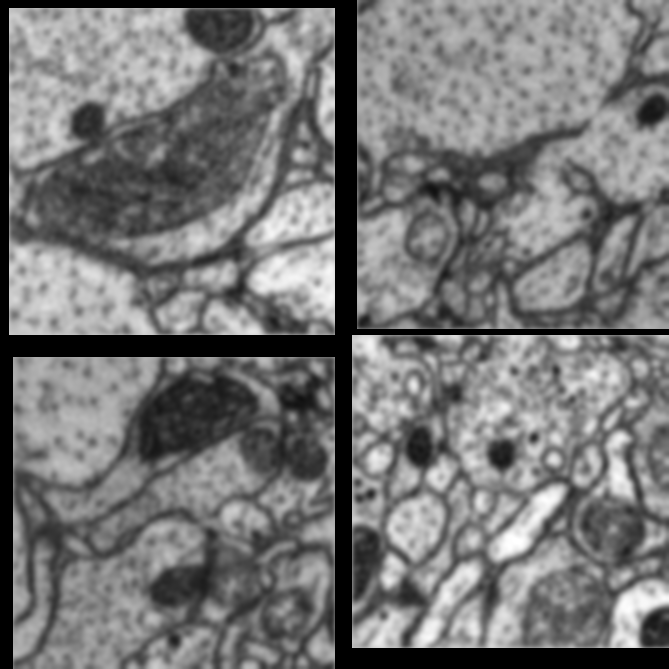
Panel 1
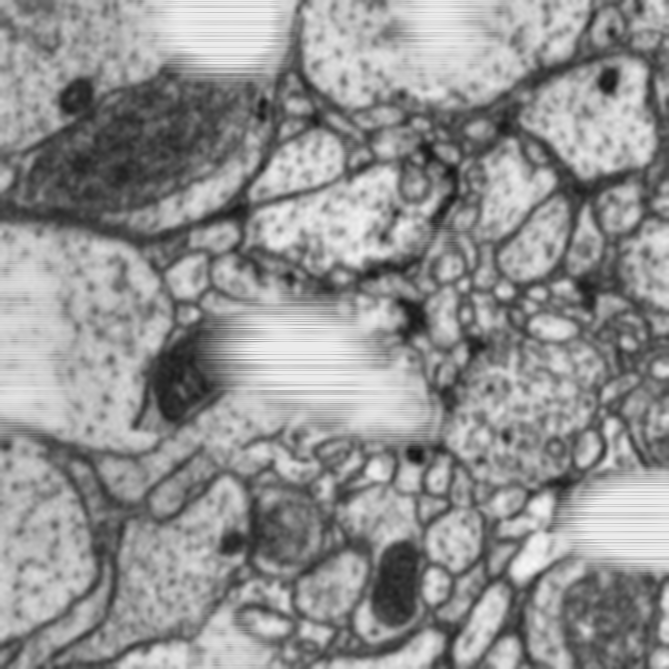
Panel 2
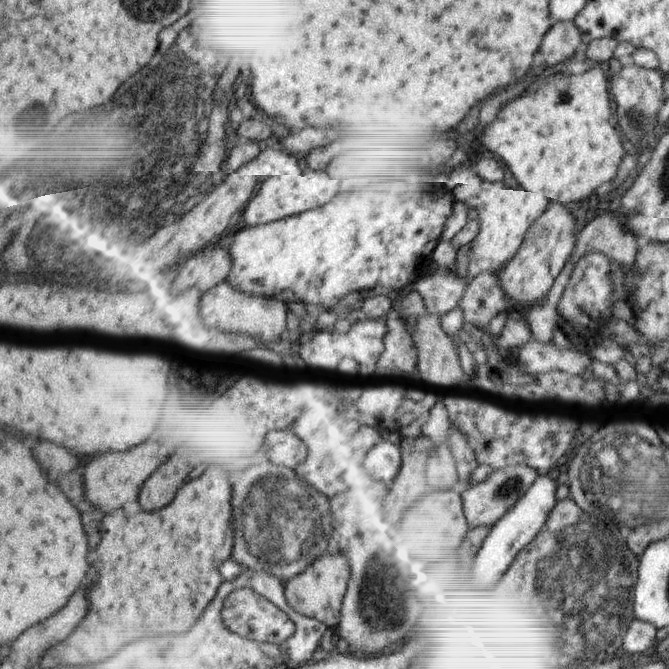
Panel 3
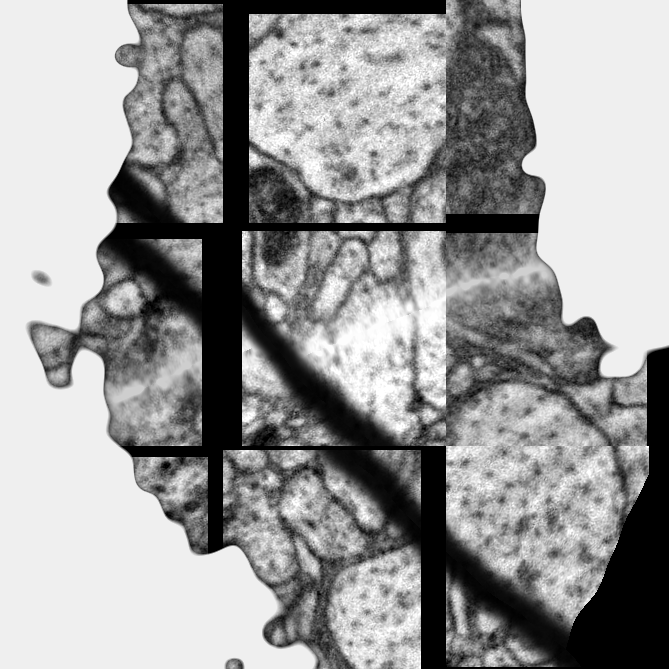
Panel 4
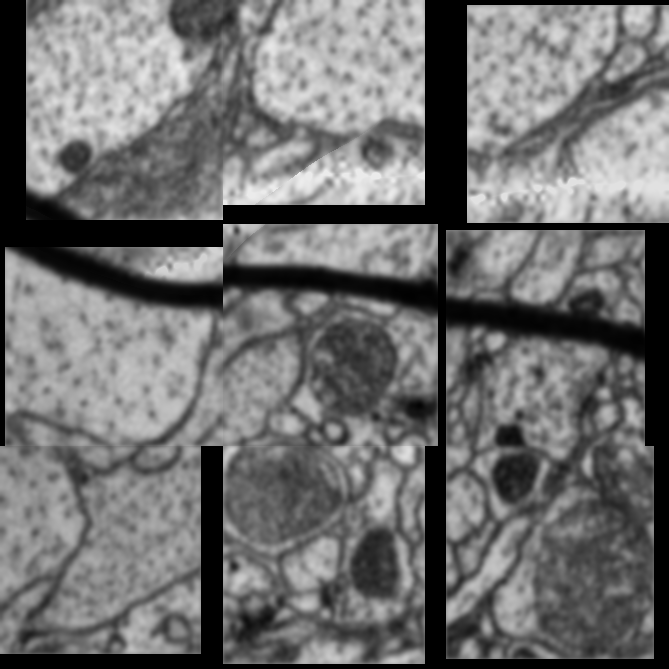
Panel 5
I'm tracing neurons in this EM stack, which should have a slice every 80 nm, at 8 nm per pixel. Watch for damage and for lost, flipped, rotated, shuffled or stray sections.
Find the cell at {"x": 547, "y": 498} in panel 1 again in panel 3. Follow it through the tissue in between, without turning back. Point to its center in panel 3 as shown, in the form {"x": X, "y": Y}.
{"x": 512, "y": 534}

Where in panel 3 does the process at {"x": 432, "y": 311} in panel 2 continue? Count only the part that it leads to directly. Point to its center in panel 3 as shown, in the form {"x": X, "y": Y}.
{"x": 439, "y": 363}

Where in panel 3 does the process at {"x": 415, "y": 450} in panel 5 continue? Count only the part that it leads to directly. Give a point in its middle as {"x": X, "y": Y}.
{"x": 384, "y": 461}

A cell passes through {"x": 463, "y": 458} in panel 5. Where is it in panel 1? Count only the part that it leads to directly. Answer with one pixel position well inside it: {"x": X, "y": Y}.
{"x": 440, "y": 477}

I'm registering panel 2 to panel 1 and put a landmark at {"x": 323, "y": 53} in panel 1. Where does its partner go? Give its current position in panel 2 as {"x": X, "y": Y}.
{"x": 307, "y": 0}

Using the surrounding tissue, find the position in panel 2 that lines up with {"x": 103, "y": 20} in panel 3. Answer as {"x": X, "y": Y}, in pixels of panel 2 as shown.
{"x": 146, "y": 4}

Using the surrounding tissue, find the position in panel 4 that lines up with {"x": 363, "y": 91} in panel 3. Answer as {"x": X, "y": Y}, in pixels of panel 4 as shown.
{"x": 459, "y": 490}

